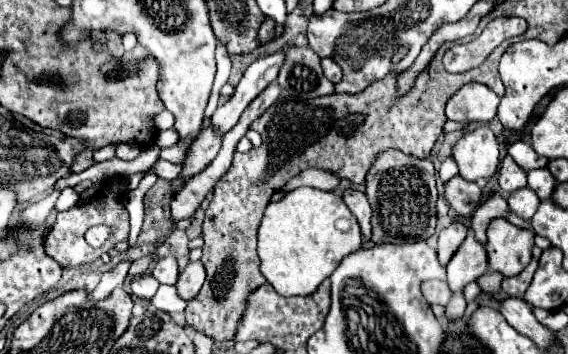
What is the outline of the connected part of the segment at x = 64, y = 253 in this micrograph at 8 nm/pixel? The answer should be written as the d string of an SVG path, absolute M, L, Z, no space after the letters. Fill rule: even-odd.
M112 179L112 181L106 181L104 187L100 187L100 191L98 191L98 195L96 195L96 199L92 203L74 205L68 211L60 211L58 217L56 217L54 227L50 229L50 233L48 233L48 237L44 241L46 253L52 259L56 259L62 267L80 267L80 265L96 263L96 259L100 259L102 253L114 249L116 243L128 239L130 219L128 219L128 209L126 209L126 205L122 201L124 201L124 191L120 189L120 179ZM100 223L110 225L112 227L112 235L100 249L92 249L86 243L84 233L86 233L88 227L94 227L94 225L100 225Z

